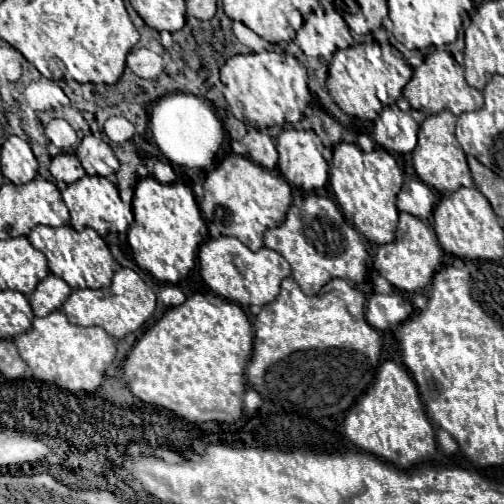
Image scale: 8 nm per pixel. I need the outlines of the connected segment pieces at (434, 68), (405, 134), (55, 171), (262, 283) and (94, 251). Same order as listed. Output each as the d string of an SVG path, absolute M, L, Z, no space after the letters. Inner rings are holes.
M431 52L425 62L413 70L411 80L403 88L403 96L409 100L413 110L423 114L437 114L441 110L451 110L455 116L463 112L475 112L483 108L483 94L465 82L465 70L449 52Z
M389 106L375 118L375 142L389 152L407 154L417 144L419 124L409 112L401 112L397 106Z
M57 154L57 156L53 156L49 172L53 174L53 178L57 182L65 182L65 184L77 182L79 178L85 176L85 170L83 170L83 166L81 166L81 162L77 160L75 154Z
M221 236L221 238L209 238L199 248L199 268L201 278L205 284L219 296L243 304L243 306L265 306L273 302L279 294L279 284L283 278L291 274L289 262L275 250L263 246L257 252L251 252L245 244L241 244L237 238Z
M39 224L31 230L29 242L47 256L49 270L63 278L71 288L109 288L115 272L115 260L105 240L93 228L83 228L77 232L71 226L53 228Z

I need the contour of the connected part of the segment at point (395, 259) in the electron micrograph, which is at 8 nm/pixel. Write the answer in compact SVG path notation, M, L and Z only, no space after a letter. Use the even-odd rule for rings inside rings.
M401 212L397 232L395 232L395 240L397 242L389 242L389 244L379 246L379 250L373 258L373 266L379 270L379 274L383 278L387 278L395 288L399 288L403 292L423 290L431 282L431 278L433 278L433 274L441 262L441 256L443 256L443 250L437 242L433 228L429 228L427 224L423 224L415 216Z

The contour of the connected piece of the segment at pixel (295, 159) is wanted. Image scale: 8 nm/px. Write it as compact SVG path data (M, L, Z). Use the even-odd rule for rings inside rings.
M287 126L277 136L279 172L283 178L309 192L327 184L329 166L321 154L323 144L313 130Z

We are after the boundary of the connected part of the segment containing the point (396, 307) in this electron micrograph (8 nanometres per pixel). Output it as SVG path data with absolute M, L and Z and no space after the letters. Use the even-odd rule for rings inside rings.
M373 294L369 298L367 304L367 312L365 318L367 322L377 328L377 330L385 330L391 324L399 324L405 322L413 312L411 302L403 296L403 294Z

